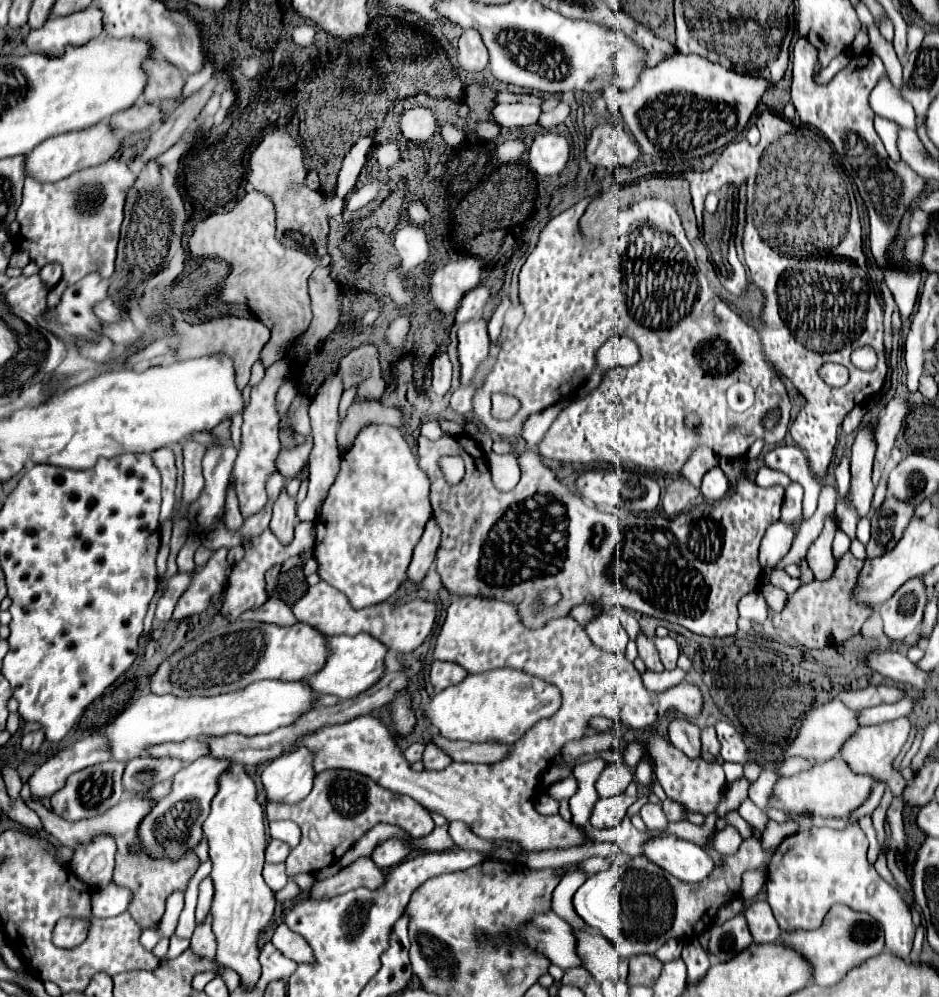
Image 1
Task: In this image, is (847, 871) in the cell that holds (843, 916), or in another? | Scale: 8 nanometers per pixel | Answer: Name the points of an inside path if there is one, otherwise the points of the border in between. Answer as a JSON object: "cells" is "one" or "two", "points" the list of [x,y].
{"cells":"two","points":[[819,929],[823,924],[825,915],[836,904],[846,905],[851,907],[851,909],[871,915]]}

